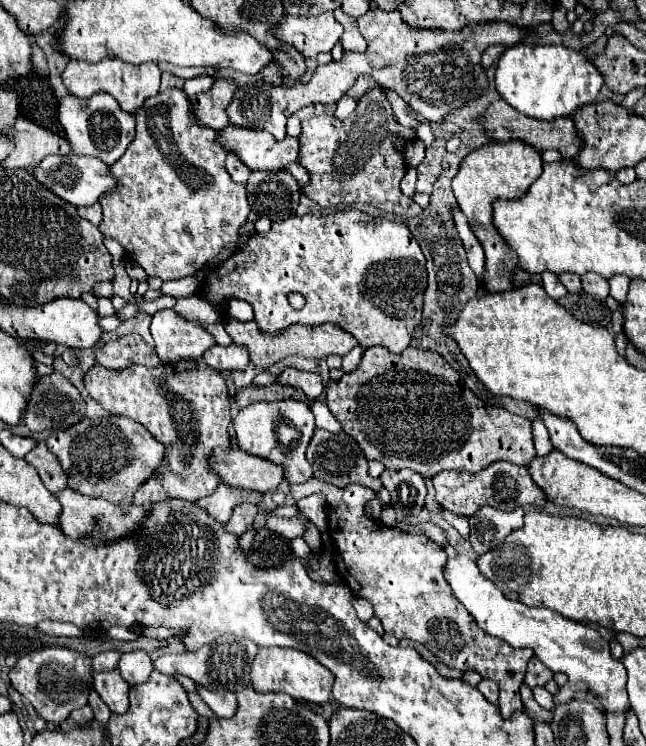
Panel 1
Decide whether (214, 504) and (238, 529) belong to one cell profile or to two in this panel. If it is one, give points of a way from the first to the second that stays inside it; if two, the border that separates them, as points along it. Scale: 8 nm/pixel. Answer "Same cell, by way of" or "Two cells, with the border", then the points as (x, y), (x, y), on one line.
Two cells, with the border (225, 526), (229, 522), (231, 513), (233, 512), (233, 507), (235, 507), (235, 505), (244, 502), (251, 502), (257, 505), (262, 505)

